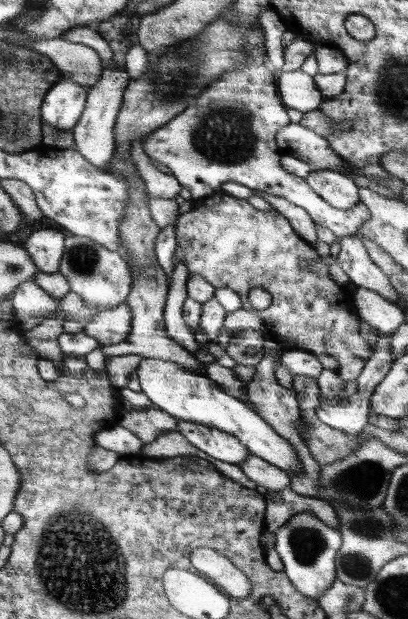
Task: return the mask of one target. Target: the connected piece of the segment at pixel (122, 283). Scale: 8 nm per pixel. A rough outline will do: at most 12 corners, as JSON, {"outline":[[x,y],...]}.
{"outline":[[66,237],[60,273],[98,311],[125,303],[130,265],[88,237]]}

